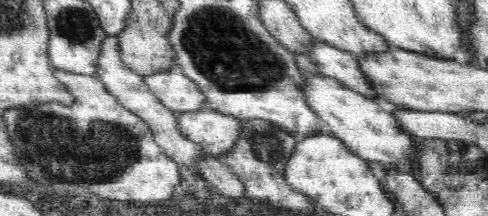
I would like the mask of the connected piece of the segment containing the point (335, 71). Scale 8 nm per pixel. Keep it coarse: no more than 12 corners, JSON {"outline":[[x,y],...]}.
{"outline":[[321,41],[306,53],[319,73],[372,100],[358,58]]}

